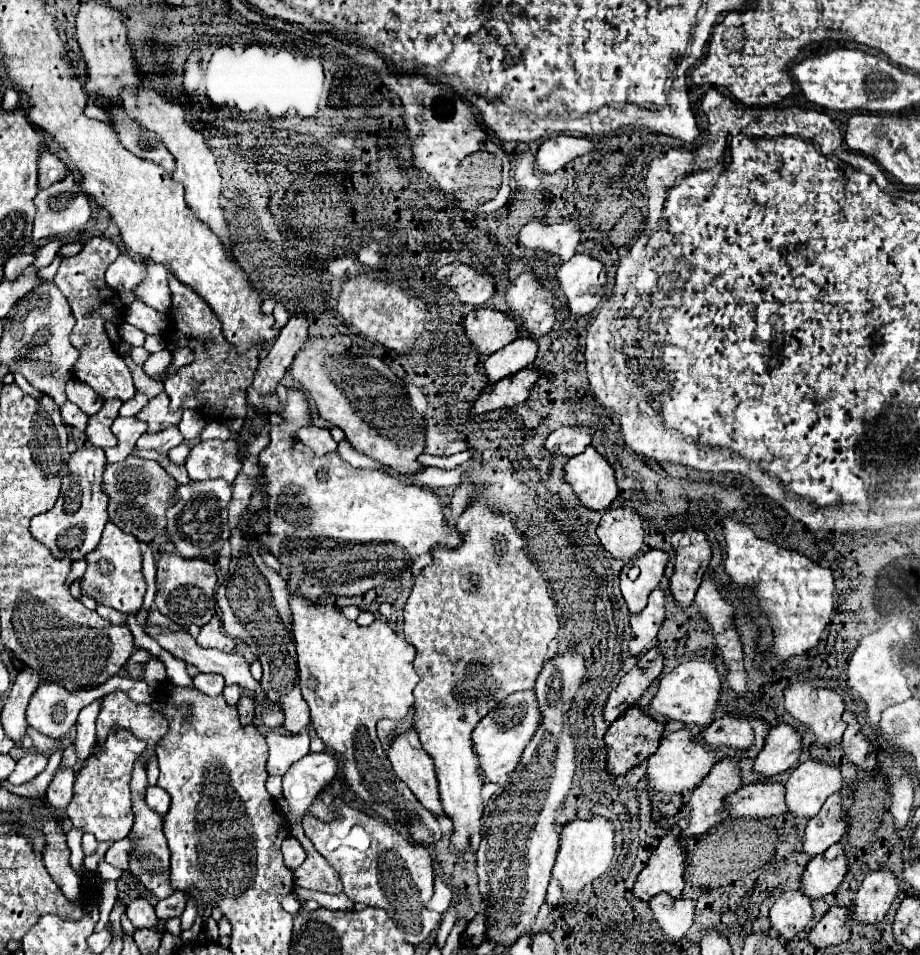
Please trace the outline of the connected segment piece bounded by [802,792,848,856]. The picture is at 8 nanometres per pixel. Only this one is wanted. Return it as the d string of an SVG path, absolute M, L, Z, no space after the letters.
M836 792L824 802L820 814L810 818L802 840L804 852L810 856L826 852L832 844L840 842L840 838L846 834L846 826L848 824L842 812L842 794Z

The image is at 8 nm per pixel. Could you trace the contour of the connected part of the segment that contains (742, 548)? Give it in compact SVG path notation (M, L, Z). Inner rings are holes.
M724 518L724 536L728 544L724 568L738 588L750 586L758 596L762 610L774 624L774 652L778 658L788 660L794 654L814 648L834 610L832 570L814 564L798 552L756 538L746 524L732 518ZM754 578L760 578L760 582L754 582Z

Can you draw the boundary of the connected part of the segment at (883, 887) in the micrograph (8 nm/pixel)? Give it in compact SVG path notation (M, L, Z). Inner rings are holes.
M890 868L870 872L856 892L856 900L852 904L852 926L882 922L898 892L900 884Z

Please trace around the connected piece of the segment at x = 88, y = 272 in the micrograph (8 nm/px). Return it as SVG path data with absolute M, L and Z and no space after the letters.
M92 238L90 242L86 242L84 250L78 256L62 260L62 264L54 276L54 284L66 296L66 300L76 316L76 326L74 326L70 338L72 338L72 346L80 352L80 360L74 368L74 376L78 376L78 380L92 386L102 398L118 398L118 400L126 402L136 394L136 388L132 382L132 372L126 366L124 358L120 354L116 354L114 346L108 340L108 334L104 330L106 320L118 322L124 312L124 306L122 306L118 294L114 290L110 290L104 282L104 272L106 272L108 264L112 264L118 256L120 256L120 250L112 240Z

